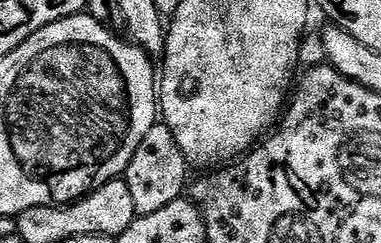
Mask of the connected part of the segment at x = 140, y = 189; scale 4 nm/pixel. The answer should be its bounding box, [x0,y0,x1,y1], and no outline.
[125,121,189,216]

